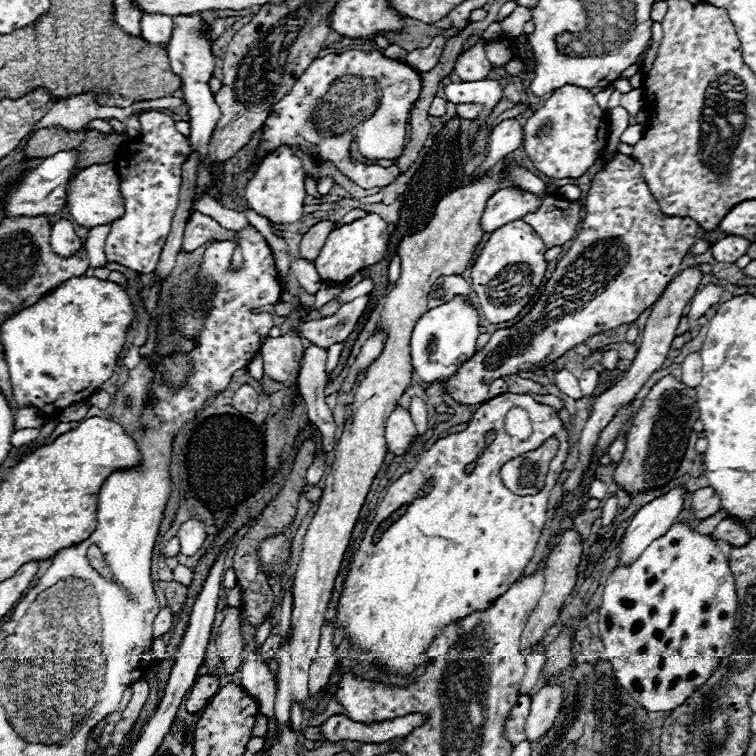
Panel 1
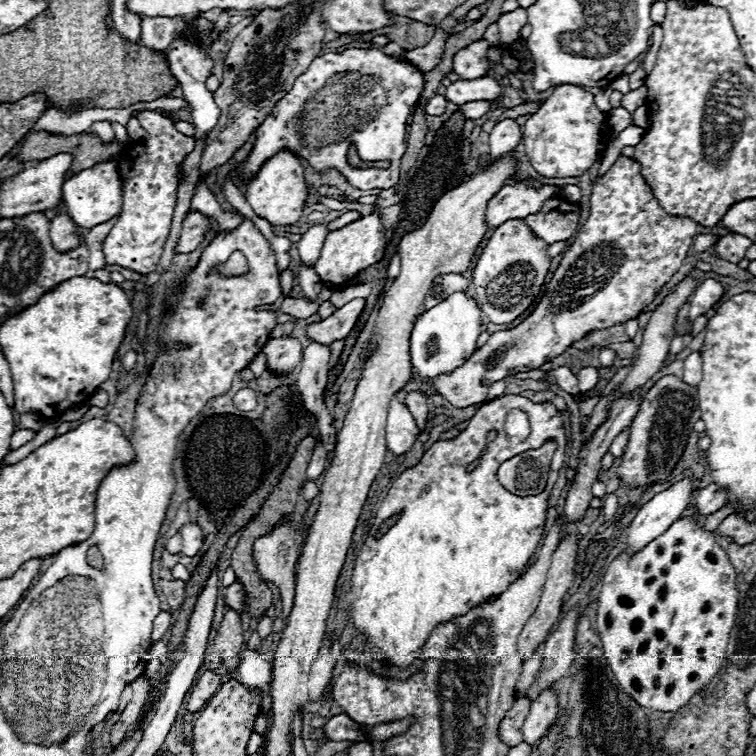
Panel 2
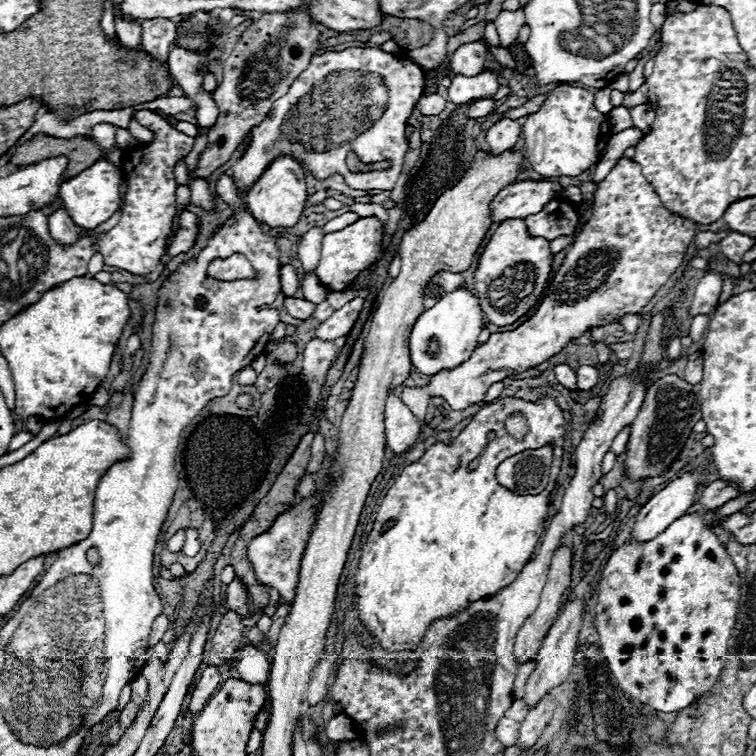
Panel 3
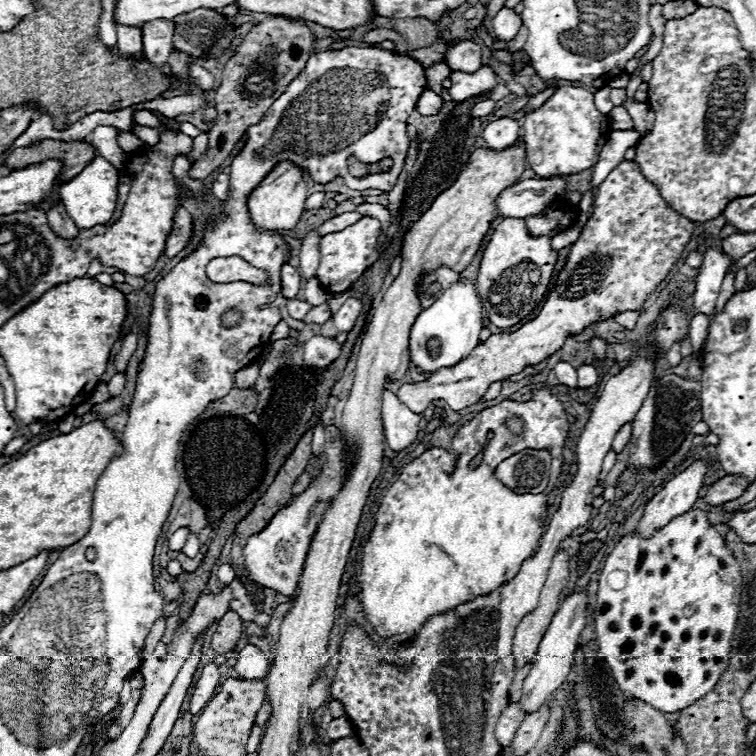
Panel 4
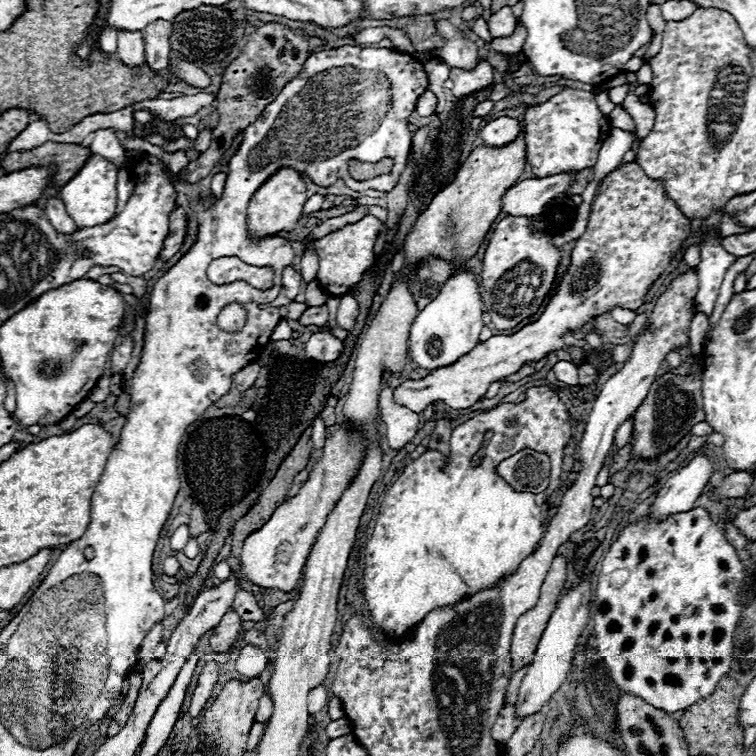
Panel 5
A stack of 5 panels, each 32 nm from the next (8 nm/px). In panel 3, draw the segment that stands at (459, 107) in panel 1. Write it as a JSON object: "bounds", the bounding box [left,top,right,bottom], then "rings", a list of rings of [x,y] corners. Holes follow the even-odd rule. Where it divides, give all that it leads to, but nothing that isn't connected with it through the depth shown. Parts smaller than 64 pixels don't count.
{"bounds":[468,100,494,118],"rings":[[[478,100],[478,102],[472,102],[468,104],[468,116],[470,118],[480,118],[480,116],[486,116],[494,110],[494,100]]]}

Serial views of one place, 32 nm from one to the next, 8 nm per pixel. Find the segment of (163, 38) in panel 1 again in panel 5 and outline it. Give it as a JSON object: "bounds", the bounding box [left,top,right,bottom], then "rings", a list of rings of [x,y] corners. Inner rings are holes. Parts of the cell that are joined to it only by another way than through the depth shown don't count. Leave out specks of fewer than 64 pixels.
{"bounds":[144,20,172,72],"rings":[[[156,20],[144,28],[144,52],[146,62],[152,70],[162,72],[168,66],[170,36],[172,24],[168,20]]]}

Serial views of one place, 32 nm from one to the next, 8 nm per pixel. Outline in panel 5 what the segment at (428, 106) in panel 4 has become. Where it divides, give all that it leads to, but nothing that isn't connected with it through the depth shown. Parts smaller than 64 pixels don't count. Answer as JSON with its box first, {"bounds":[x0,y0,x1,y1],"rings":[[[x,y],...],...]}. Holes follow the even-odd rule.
{"bounds":[416,90,438,116],"rings":[[[426,90],[416,102],[416,112],[420,116],[432,116],[436,112],[436,106],[438,106],[438,98],[434,96],[434,92]]]}

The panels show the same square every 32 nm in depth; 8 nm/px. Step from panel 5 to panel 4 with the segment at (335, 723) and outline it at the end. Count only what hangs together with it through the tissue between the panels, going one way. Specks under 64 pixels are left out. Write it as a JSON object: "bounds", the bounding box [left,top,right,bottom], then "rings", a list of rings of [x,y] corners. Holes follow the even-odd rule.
{"bounds":[326,716,354,740],"rings":[[[340,716],[340,718],[334,718],[328,728],[326,728],[326,734],[330,740],[338,740],[338,738],[346,738],[346,736],[354,736],[354,726],[352,726],[352,720],[348,716]]]}

